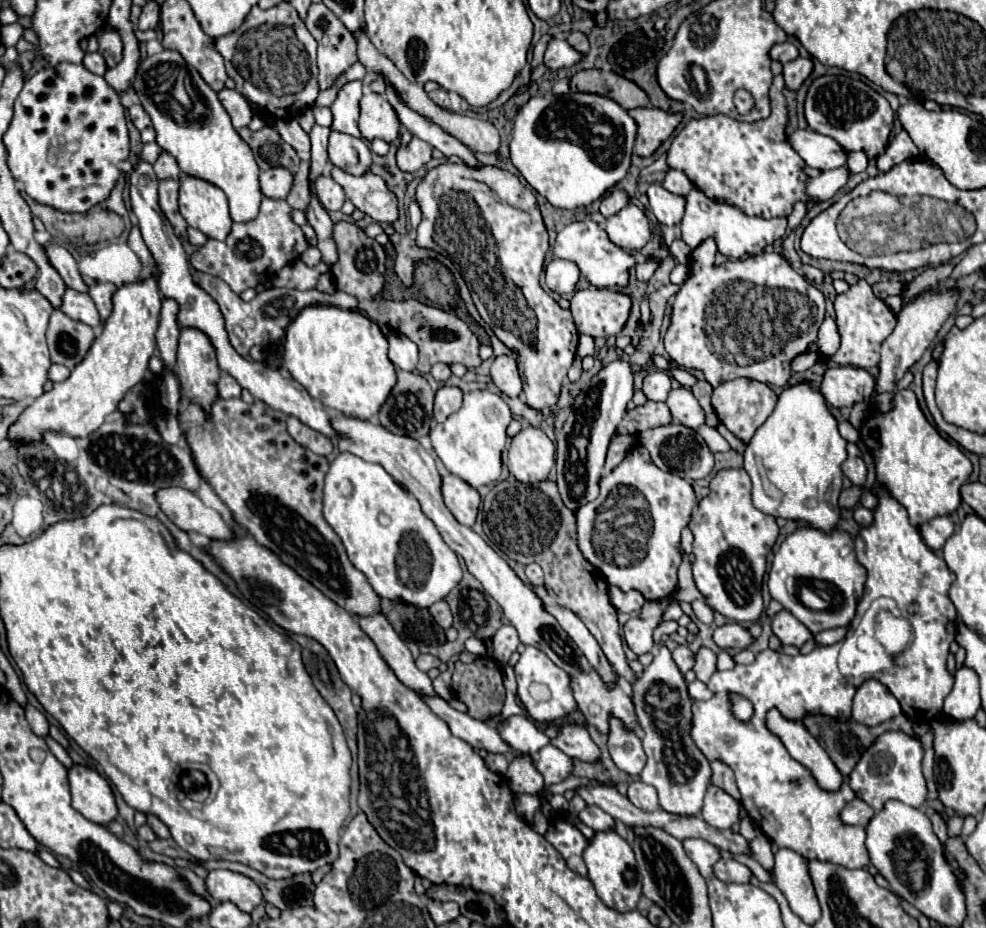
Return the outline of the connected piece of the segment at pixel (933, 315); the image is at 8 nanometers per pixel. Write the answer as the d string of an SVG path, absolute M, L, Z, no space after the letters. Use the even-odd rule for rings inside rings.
M924 292L922 298L914 300L912 304L906 304L900 312L898 312L898 324L894 328L894 332L882 342L882 354L880 354L880 372L876 376L876 388L874 394L870 398L870 406L884 414L890 412L894 408L894 394L896 394L896 384L898 380L902 380L902 376L912 368L912 364L916 360L920 360L920 356L926 352L926 348L934 342L940 326L944 324L944 320L950 316L950 312L954 312L956 308L956 292Z

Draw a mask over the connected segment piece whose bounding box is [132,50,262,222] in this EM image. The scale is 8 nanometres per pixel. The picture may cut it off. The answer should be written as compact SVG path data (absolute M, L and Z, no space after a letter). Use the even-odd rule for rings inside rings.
M162 50L140 62L132 82L140 104L152 118L156 142L168 150L184 174L218 186L228 202L234 222L250 222L260 210L262 192L258 186L258 164L250 146L232 128L226 110L220 106L216 92L200 78L196 68L188 66L174 50ZM180 86L184 94L180 94Z

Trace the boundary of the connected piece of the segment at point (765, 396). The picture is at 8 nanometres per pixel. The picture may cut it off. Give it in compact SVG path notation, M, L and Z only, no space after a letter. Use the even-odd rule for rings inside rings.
M734 378L732 382L724 382L724 386L714 388L714 394L712 394L712 406L720 422L744 442L750 442L754 432L766 422L766 418L776 408L776 402L778 402L778 396L772 392L768 384L762 384L750 378Z

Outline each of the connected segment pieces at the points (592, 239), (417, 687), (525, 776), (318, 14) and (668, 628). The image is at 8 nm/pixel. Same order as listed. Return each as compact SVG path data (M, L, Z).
M590 218L576 220L558 232L556 244L554 244L554 256L574 262L580 268L580 276L596 288L616 288L616 286L624 288L624 286L628 286L630 284L630 268L634 268L638 262L644 262L644 256L640 252L630 254L630 252L622 250L620 246L612 244L606 230L600 228Z
M378 612L372 616L358 616L358 624L368 634L368 638L376 644L378 652L392 668L392 672L400 678L400 682L404 682L420 696L428 696L428 698L438 696L432 686L432 680L428 678L426 672L416 668L408 646L400 640L400 636L394 632L394 628L390 626L384 614Z
M530 756L510 760L510 766L504 776L514 794L538 794L544 788L544 780L540 778L540 774L536 774Z
M312 4L304 24L318 42L320 88L324 90L358 60L356 42L352 42L352 32L324 4Z
M660 622L660 626L657 626L654 631L654 643L657 645L661 642L660 638L662 634L674 634L676 630L678 630L676 622Z

